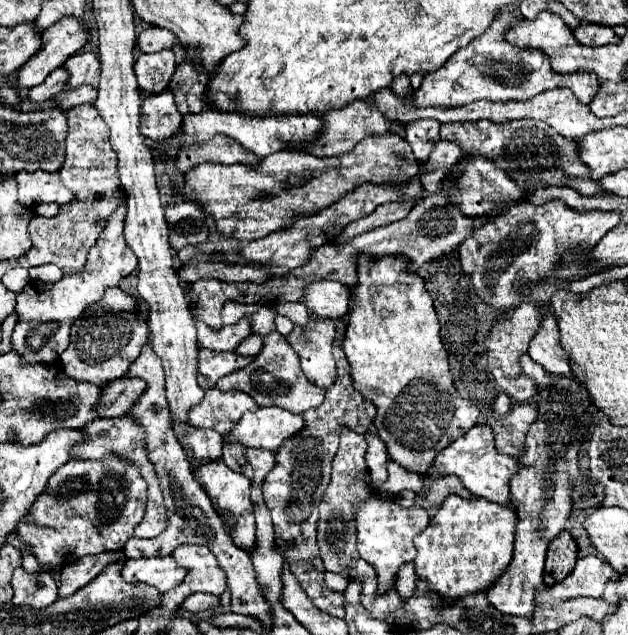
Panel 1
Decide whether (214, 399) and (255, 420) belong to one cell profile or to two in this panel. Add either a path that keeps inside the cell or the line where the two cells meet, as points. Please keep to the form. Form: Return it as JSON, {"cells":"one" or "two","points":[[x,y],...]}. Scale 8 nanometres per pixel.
{"cells":"two","points":[[223,436],[231,432],[234,425],[240,421],[245,412],[256,411],[259,407]]}

